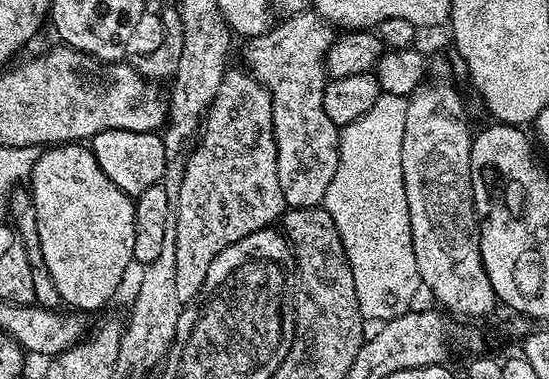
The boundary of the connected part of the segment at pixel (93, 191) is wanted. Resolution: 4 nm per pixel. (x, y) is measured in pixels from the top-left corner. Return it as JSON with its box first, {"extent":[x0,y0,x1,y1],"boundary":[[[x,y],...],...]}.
{"extent":[27,144,134,312],"boundary":[[[53,144],[44,149],[33,165],[27,186],[35,204],[35,220],[39,224],[43,260],[47,260],[47,272],[51,272],[55,288],[59,288],[62,303],[77,312],[97,310],[100,306],[107,305],[112,300],[113,293],[120,288],[121,281],[133,262],[134,199],[115,188],[111,180],[107,180],[107,172],[99,168],[99,160],[95,160],[92,149],[85,144]]]}

